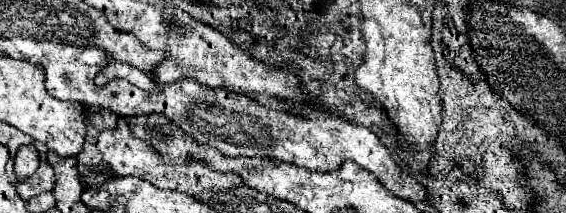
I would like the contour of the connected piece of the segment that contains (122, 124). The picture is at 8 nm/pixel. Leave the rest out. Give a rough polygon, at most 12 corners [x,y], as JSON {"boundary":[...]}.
{"boundary":[[119,117],[97,149],[115,175],[197,197],[243,185],[203,161],[169,165]]}

